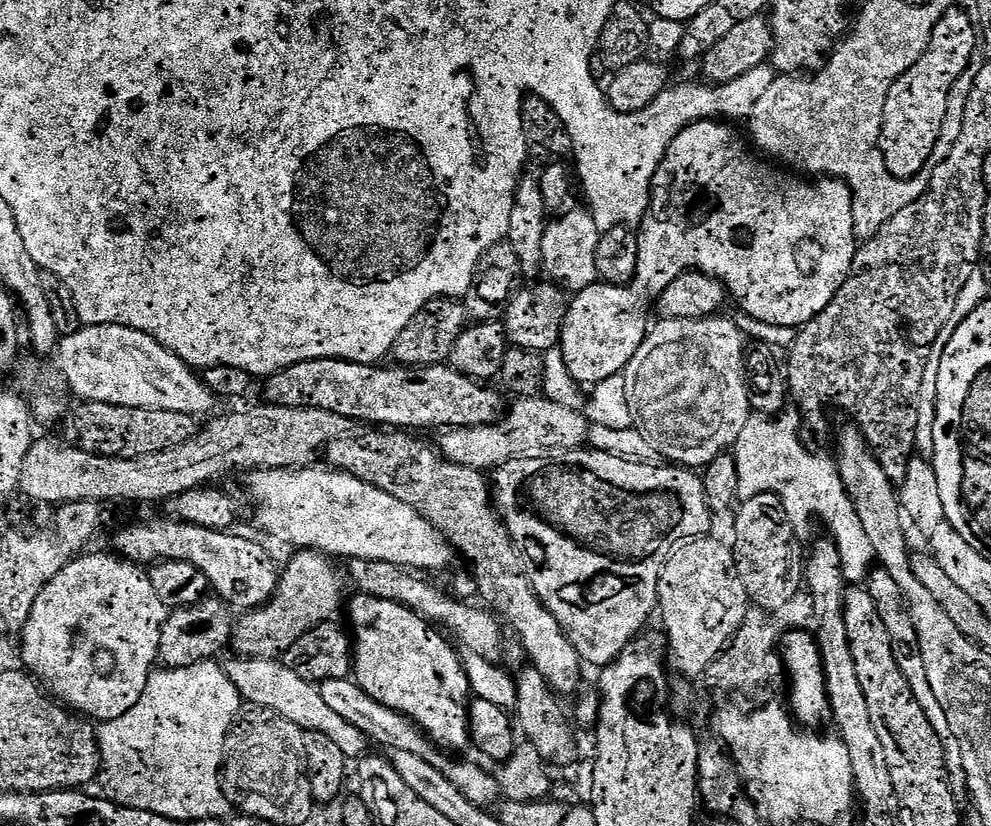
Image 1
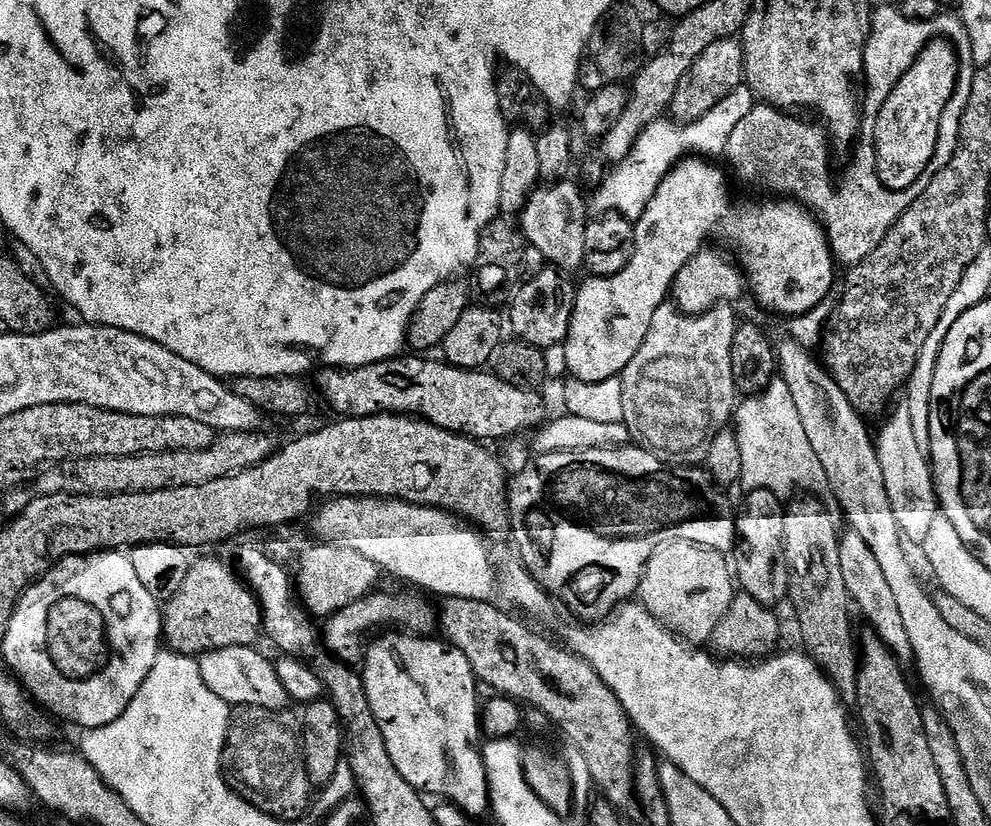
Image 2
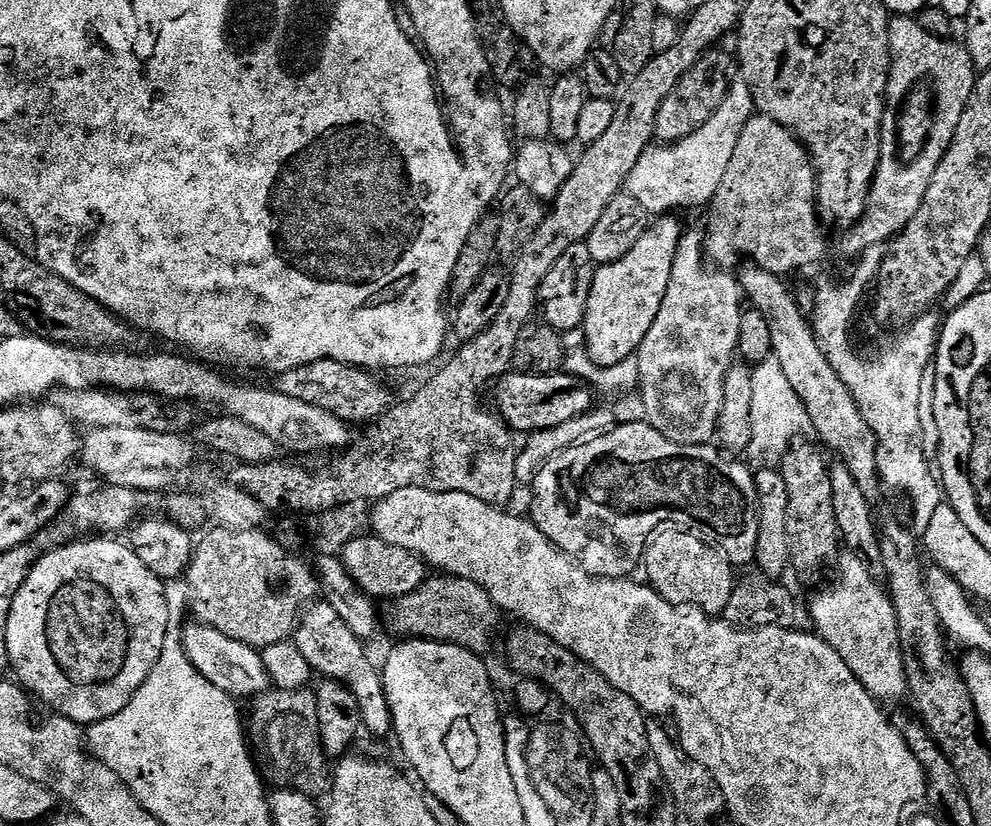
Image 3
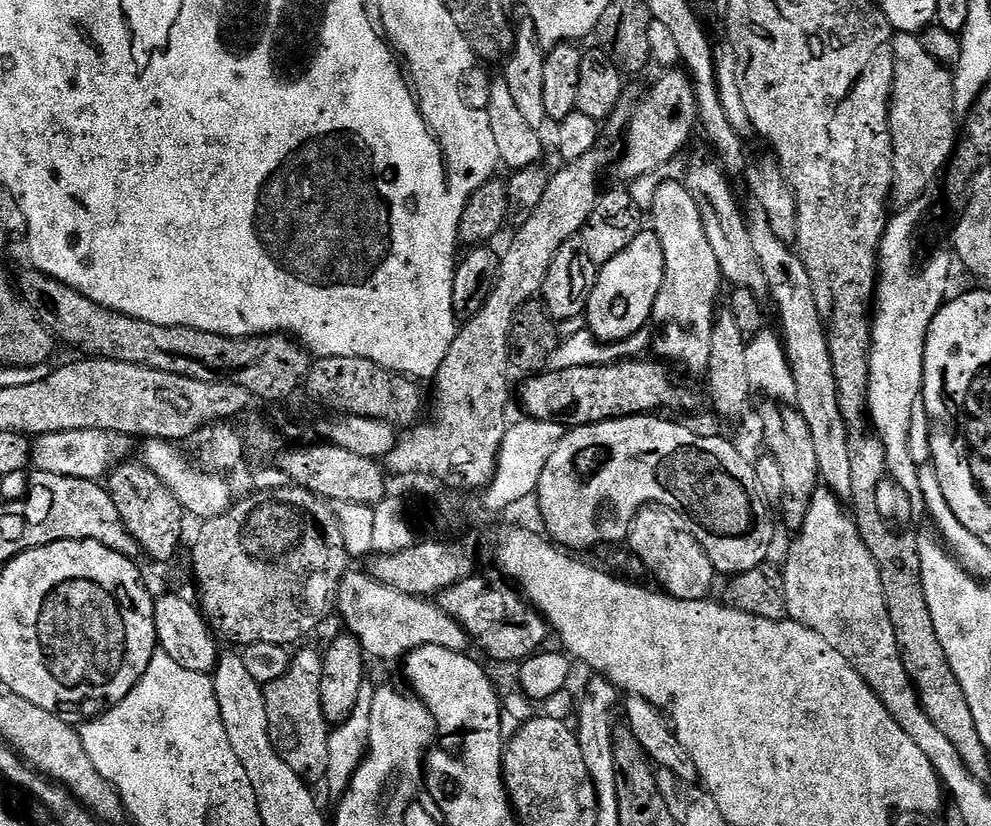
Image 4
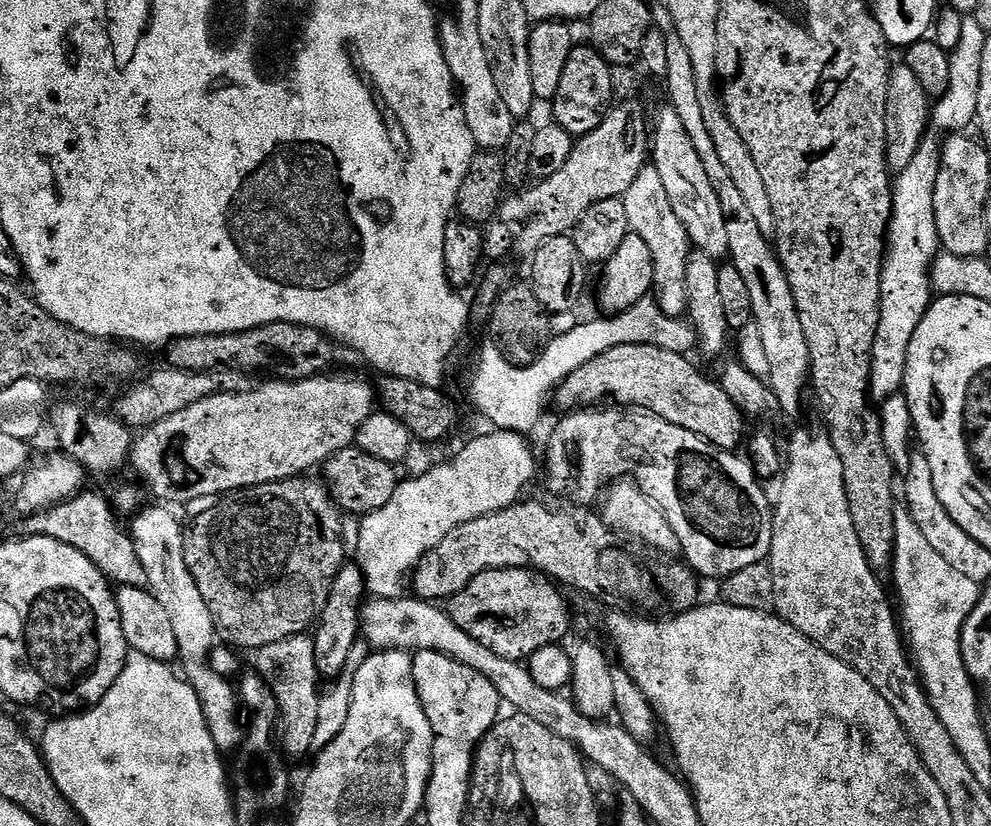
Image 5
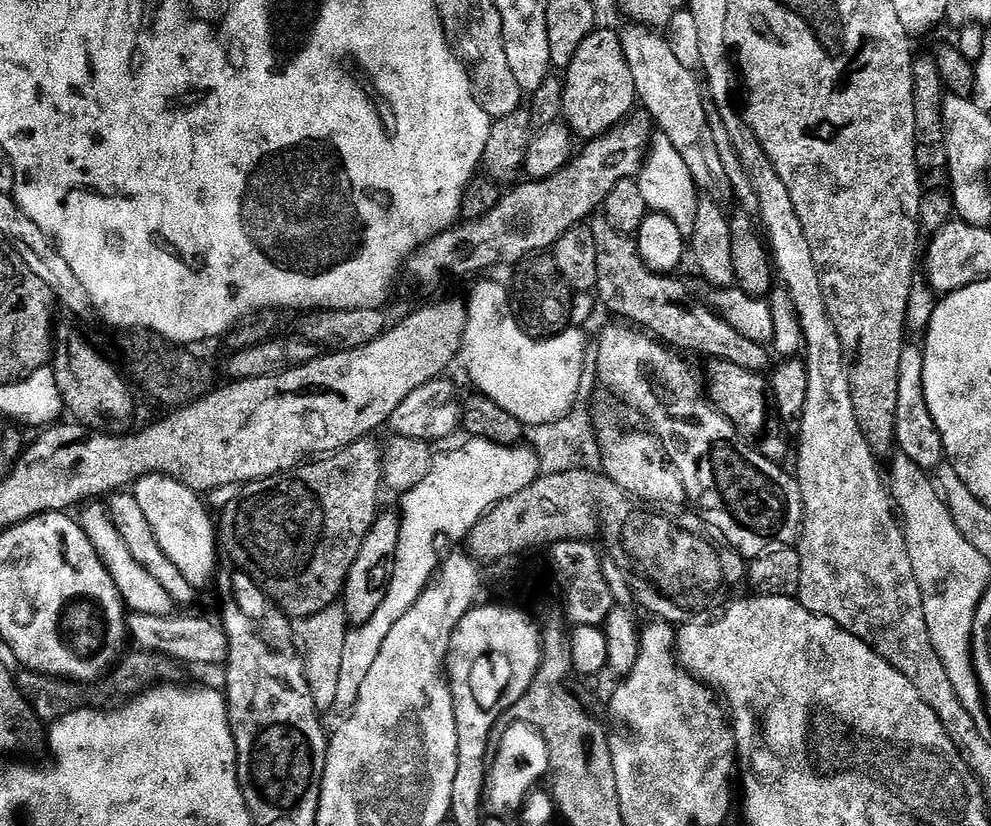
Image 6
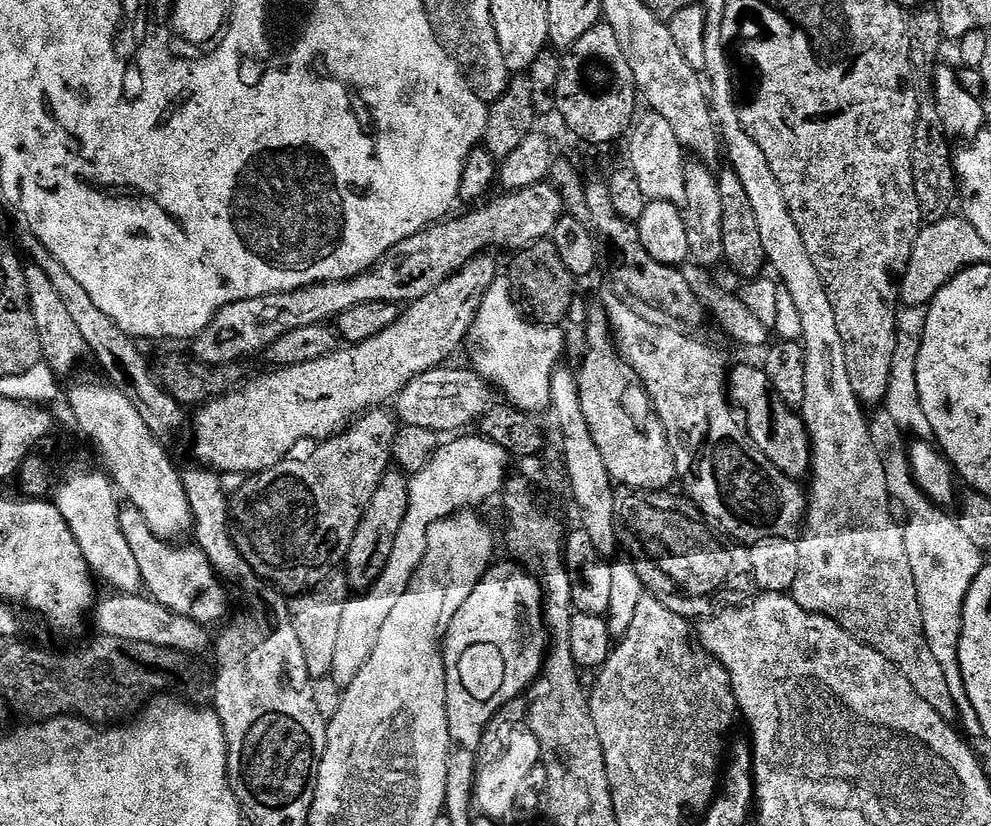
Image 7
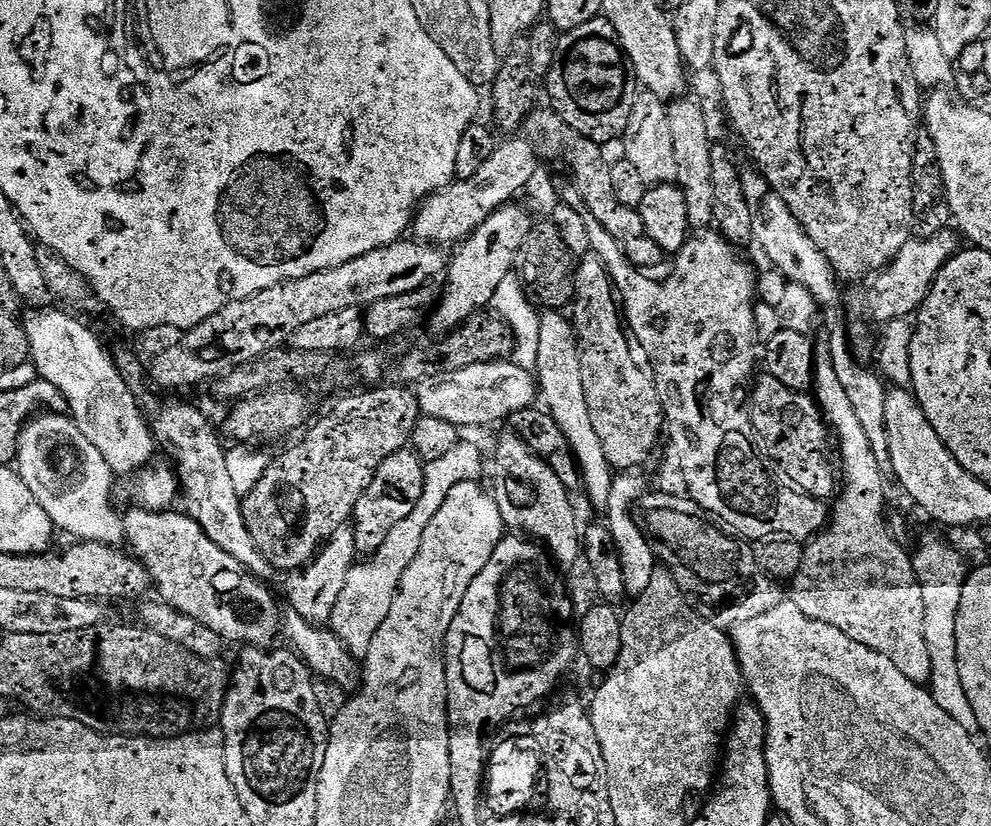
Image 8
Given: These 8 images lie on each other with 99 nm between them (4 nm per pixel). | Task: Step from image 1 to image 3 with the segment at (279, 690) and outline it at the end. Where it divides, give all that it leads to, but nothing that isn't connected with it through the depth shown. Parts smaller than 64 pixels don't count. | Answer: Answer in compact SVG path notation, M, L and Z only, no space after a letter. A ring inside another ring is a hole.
M191 623L185 626L184 633L178 640L183 647L185 658L192 663L204 683L213 684L219 692L224 692L233 698L256 696L259 692L269 691L270 681L265 674L264 663L257 649L226 638L221 632L207 628L202 623Z

